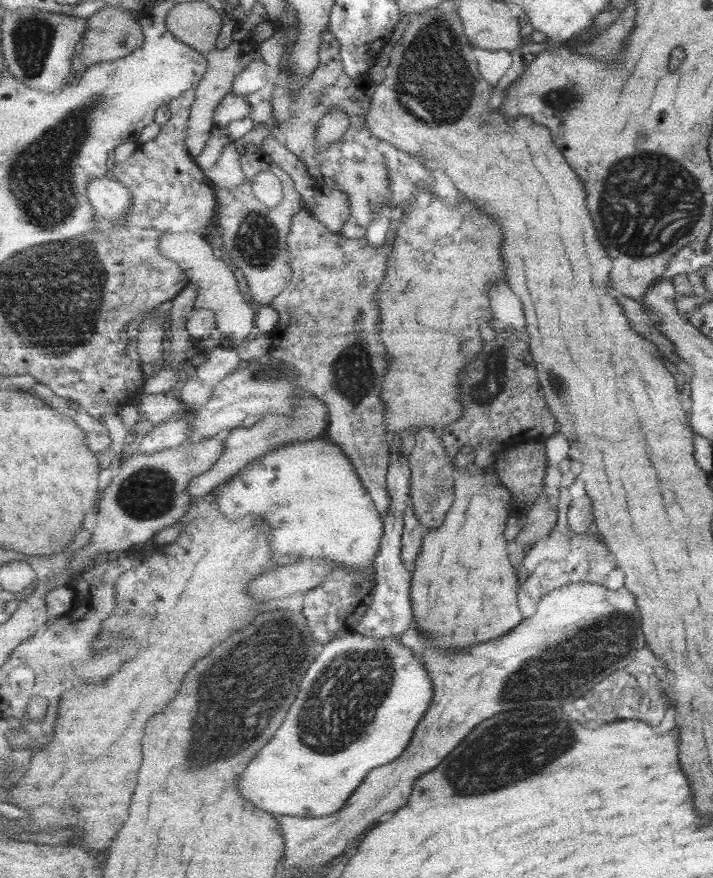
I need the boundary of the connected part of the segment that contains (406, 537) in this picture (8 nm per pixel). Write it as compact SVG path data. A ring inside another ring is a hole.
M412 502L405 511L403 522L405 527L403 527L401 558L406 566L412 568L420 555L421 546L424 545L424 536L430 529L423 525L422 518L418 516Z

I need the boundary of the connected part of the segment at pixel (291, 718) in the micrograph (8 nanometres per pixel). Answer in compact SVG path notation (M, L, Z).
M357 630L355 636L335 638L309 668L303 678L299 700L287 714L287 722L275 734L277 738L263 748L263 754L251 760L251 768L243 772L239 788L247 800L259 804L259 808L267 812L281 812L277 814L279 816L321 817L335 814L348 803L374 768L392 763L403 754L433 702L434 680L423 657L401 645L399 638L376 639L363 636Z

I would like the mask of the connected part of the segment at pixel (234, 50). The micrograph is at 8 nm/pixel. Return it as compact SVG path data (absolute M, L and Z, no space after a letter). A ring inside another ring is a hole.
M248 37L242 43L233 44L227 51L216 50L207 54L208 69L202 78L201 84L195 89L196 97L190 112L189 136L186 138L186 145L190 149L191 155L198 157L202 154L211 135L217 129L214 119L216 108L222 103L225 95L232 92L235 79L238 78L249 63L261 56L259 47L251 44ZM217 56L219 56L219 60L217 60Z

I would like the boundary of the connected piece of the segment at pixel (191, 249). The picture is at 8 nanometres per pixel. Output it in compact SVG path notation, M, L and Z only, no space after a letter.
M165 232L159 236L159 252L171 256L171 260L191 275L191 280L198 288L195 308L207 308L216 314L218 329L229 338L233 345L242 345L254 337L257 309L241 292L231 267L220 259L210 257L212 245L198 232Z

